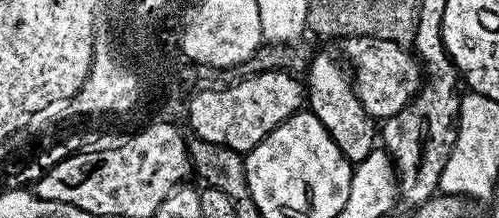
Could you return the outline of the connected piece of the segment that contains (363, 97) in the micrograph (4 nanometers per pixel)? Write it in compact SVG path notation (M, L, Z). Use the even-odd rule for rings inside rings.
M354 36L345 43L348 44L345 45L344 51L352 58L350 71L354 76L356 96L362 103L362 109L366 109L371 119L383 121L394 117L420 91L422 67L417 56L409 48L374 36Z

